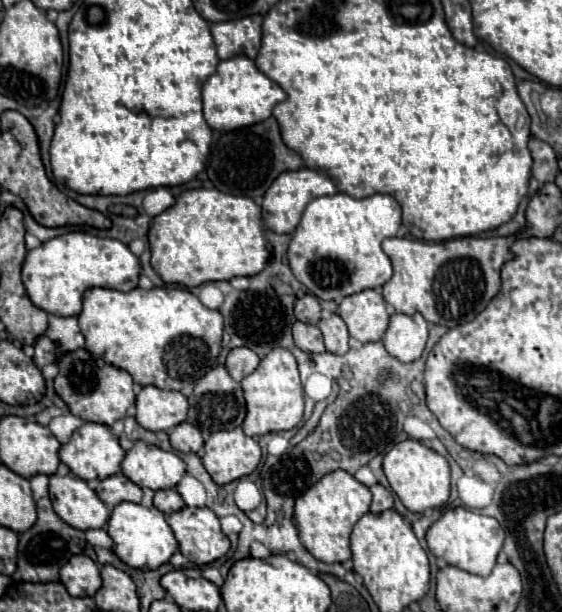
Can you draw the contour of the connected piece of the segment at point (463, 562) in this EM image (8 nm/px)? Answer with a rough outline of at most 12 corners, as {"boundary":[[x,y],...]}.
{"boundary":[[453,508],[425,534],[447,564],[485,576],[505,534],[495,518]]}

